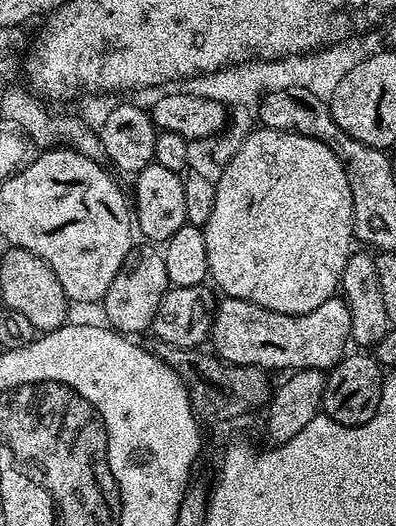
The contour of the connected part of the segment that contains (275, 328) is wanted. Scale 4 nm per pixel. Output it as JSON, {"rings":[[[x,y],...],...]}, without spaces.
{"rings":[[[336,295],[308,313],[278,313],[236,297],[223,297],[215,306],[215,322],[209,338],[214,356],[229,365],[252,365],[258,369],[322,369],[330,371],[348,352],[351,341],[351,312],[342,296]]]}

